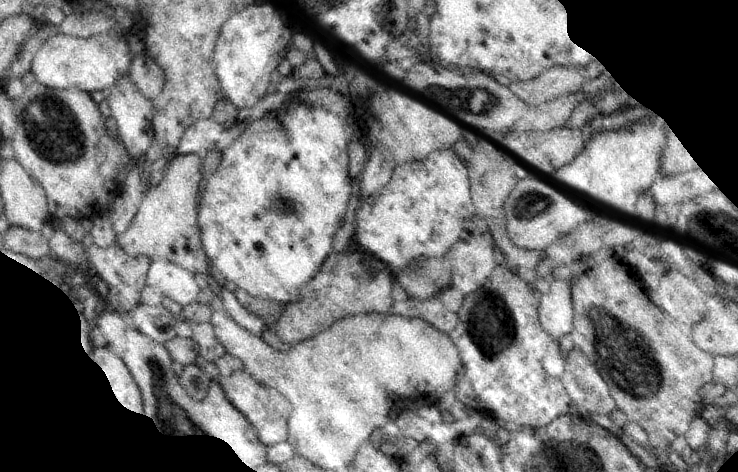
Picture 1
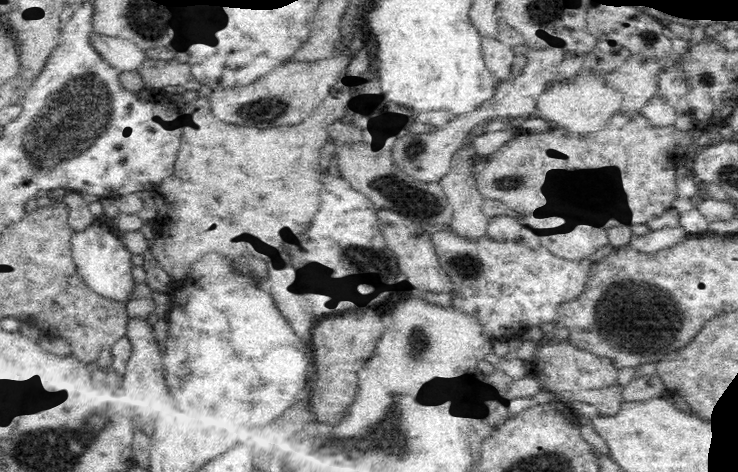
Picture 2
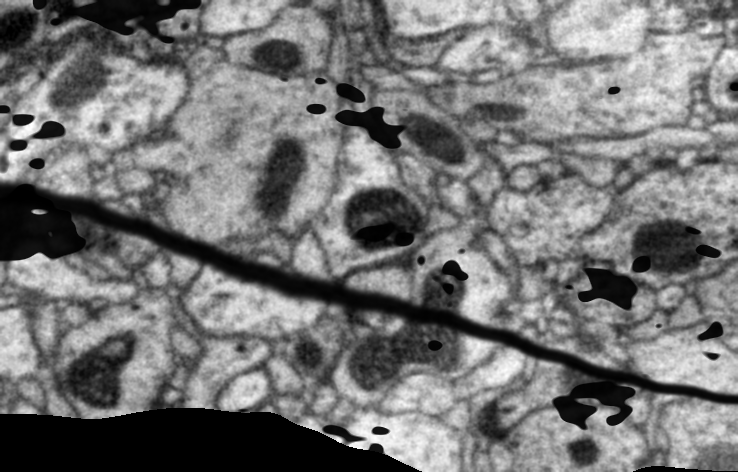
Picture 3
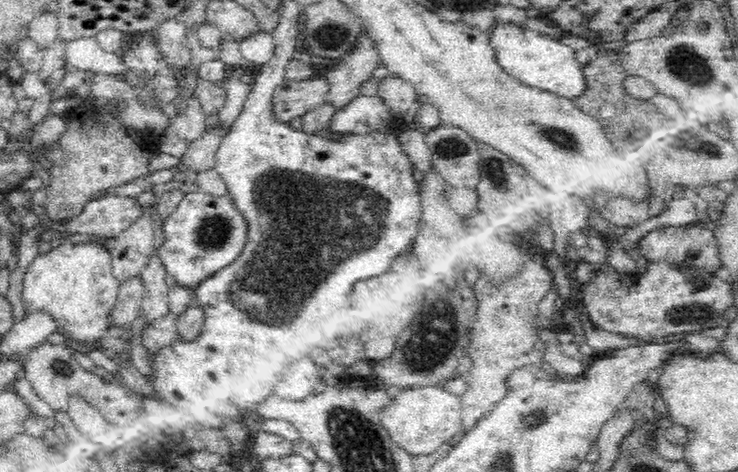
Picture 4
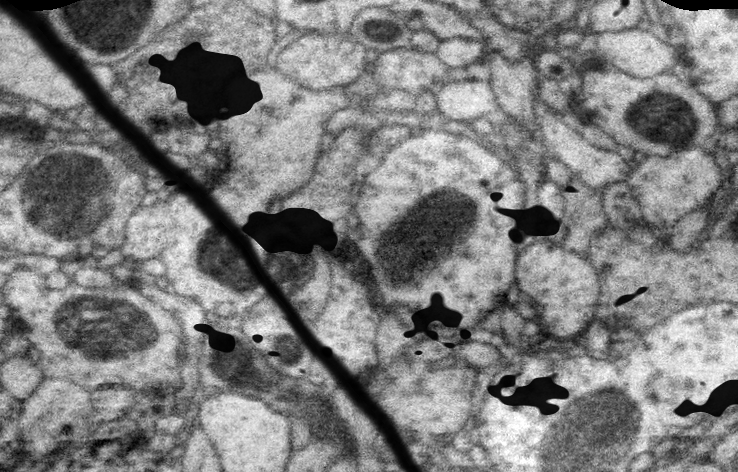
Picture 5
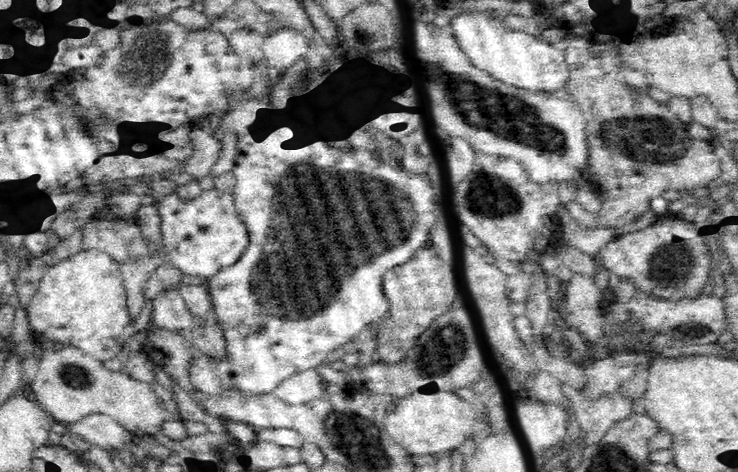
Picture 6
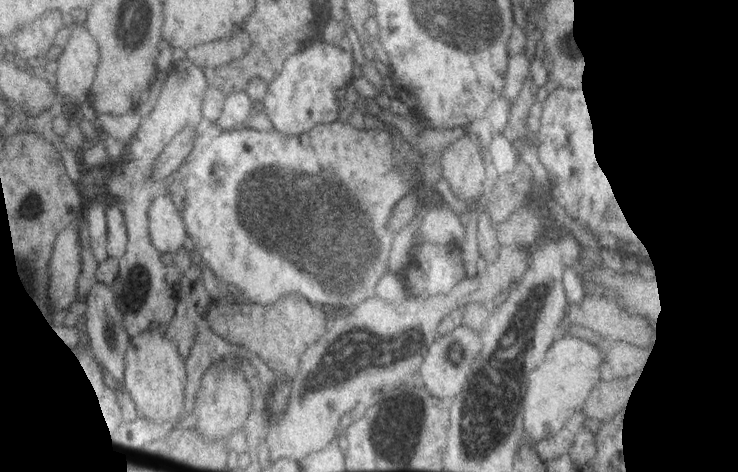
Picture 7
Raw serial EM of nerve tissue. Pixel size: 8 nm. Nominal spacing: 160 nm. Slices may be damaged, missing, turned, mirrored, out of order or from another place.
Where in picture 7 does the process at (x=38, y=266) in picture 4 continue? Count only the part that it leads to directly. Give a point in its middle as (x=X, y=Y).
(x=204, y=0)

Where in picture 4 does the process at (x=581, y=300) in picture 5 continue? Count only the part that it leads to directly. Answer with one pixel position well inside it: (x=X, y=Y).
(x=206, y=234)

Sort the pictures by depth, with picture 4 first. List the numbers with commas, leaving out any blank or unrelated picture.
4, 6, 7, 5, 1, 2, 3

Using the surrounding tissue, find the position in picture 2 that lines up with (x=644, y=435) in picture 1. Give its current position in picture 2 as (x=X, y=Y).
(x=652, y=226)

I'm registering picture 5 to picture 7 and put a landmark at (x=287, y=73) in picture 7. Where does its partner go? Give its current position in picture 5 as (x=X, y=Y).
(x=570, y=266)

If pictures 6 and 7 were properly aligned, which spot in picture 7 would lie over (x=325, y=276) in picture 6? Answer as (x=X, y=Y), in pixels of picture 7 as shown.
(x=283, y=231)

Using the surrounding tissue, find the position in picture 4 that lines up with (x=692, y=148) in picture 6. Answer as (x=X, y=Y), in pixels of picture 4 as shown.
(x=705, y=141)

